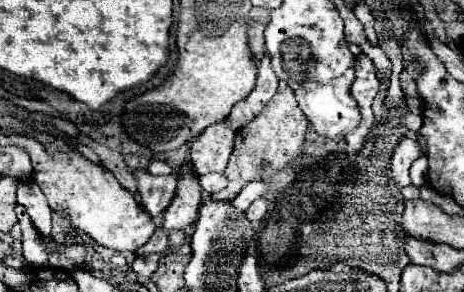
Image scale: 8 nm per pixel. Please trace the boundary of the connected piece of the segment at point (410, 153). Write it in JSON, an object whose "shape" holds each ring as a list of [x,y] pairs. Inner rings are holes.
{"shape":[[[406,137],[392,155],[392,177],[398,183],[398,189],[410,185],[410,165],[422,155],[420,145],[416,139]]]}

